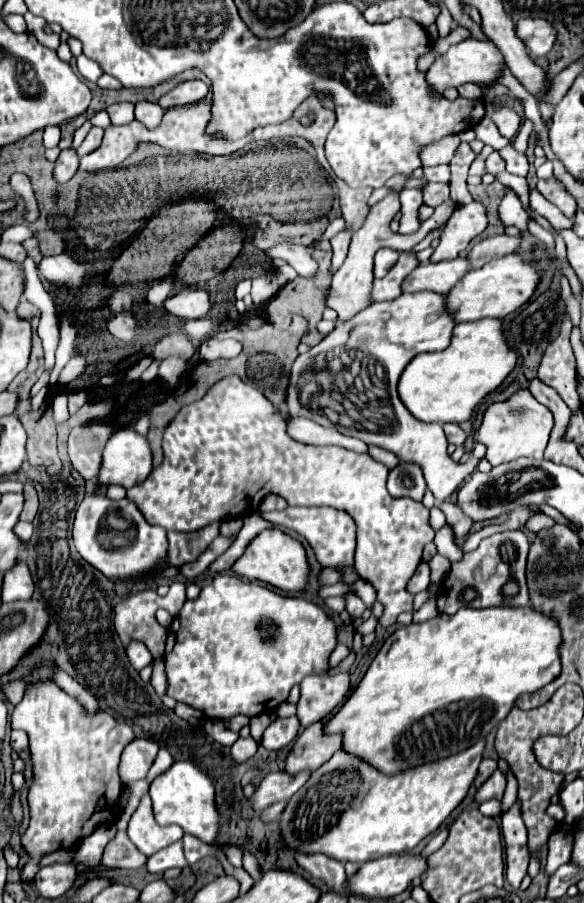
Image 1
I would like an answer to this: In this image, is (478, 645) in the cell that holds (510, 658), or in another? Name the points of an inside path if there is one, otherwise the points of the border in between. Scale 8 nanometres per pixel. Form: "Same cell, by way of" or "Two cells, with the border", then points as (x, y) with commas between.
Same cell, by way of (487, 647)

